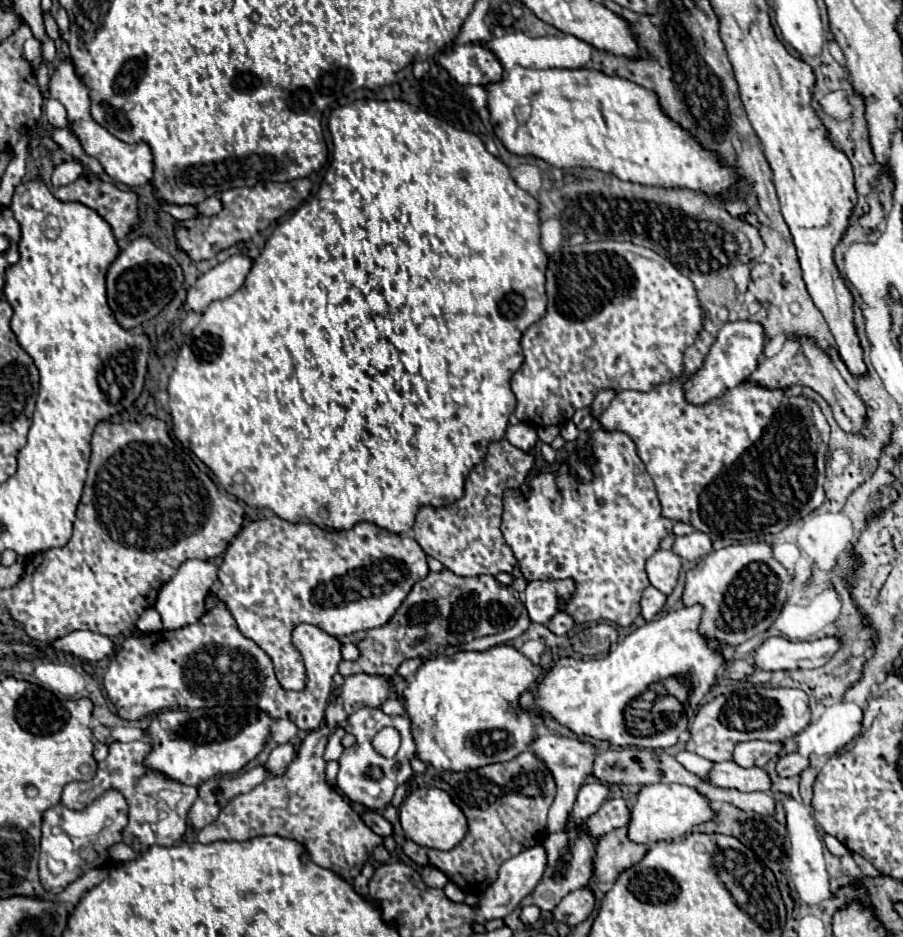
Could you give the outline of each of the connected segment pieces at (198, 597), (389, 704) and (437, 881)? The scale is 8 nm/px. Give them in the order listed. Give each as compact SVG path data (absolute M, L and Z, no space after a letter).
M193 559L193 561L185 561L177 575L173 575L159 591L157 595L157 601L155 601L155 609L159 611L161 619L163 619L163 629L165 631L173 631L173 629L179 629L179 627L187 627L191 623L197 623L205 609L203 609L203 601L205 601L205 595L209 593L213 581L217 579L217 573L219 573L219 567L211 561L199 561L199 559Z
M385 701L383 703L383 711L387 715L391 715L391 717L397 717L397 715L407 717L407 711L403 711L403 703L401 701Z
M431 865L421 869L421 877L429 887L445 887L447 885L447 877L439 869L435 869Z

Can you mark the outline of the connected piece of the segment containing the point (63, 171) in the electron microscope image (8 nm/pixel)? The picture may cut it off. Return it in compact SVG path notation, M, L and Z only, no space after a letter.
M69 161L69 163L61 163L59 167L55 167L53 175L51 175L51 183L55 187L61 187L61 185L69 185L73 181L77 181L81 177L81 163L79 161Z

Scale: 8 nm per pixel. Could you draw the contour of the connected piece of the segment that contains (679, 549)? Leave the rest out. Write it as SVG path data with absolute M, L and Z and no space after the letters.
M693 531L687 537L677 537L673 543L673 553L677 553L681 559L687 561L697 561L703 555L707 555L713 547L713 541L709 535L701 533L701 531Z

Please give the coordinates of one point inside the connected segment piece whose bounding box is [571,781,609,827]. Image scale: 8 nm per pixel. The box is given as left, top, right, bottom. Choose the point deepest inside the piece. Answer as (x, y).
(591, 796)

